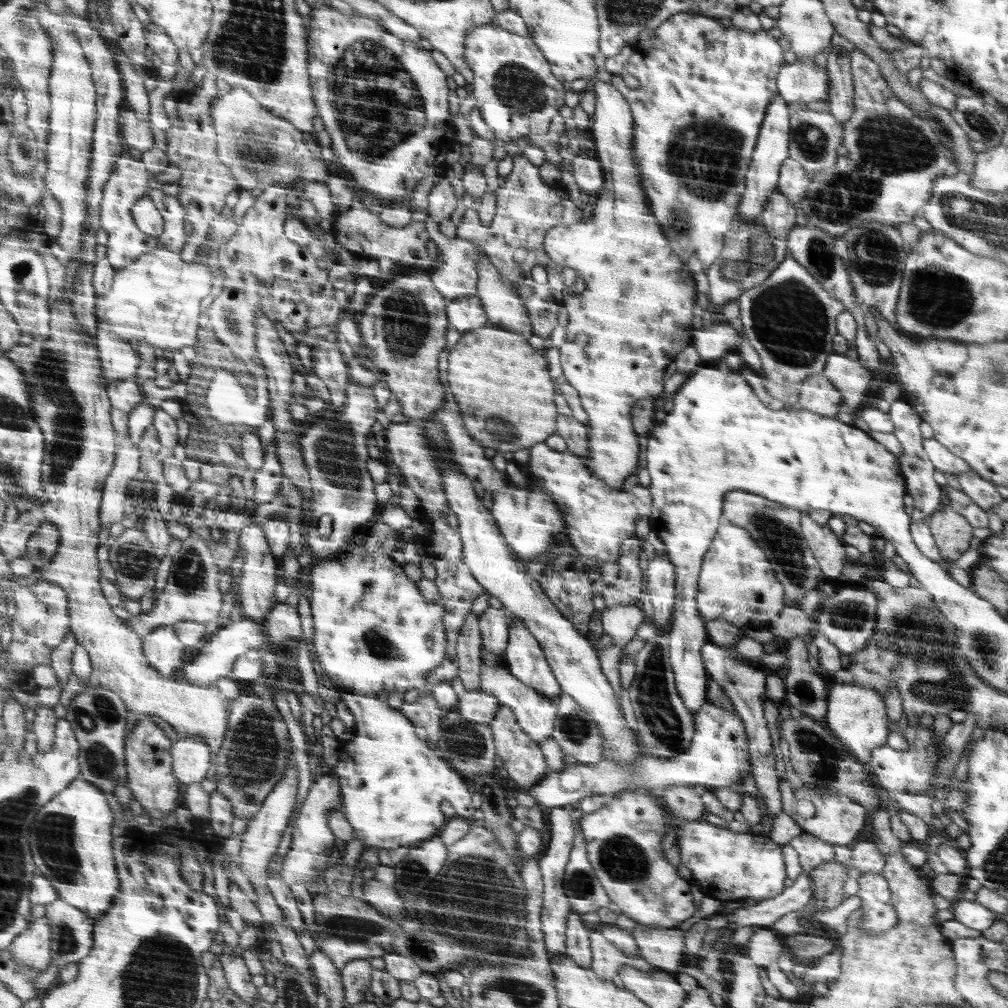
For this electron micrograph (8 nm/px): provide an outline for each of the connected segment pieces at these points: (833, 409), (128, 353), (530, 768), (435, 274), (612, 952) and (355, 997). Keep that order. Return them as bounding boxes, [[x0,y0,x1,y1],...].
[[798,373,842,417],[98,321,141,386],[488,706,550,788],[425,215,481,299],[589,929,652,980],[341,960,372,1006]]

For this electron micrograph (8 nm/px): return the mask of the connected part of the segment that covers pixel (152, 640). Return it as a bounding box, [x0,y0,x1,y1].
[144,626,188,678]

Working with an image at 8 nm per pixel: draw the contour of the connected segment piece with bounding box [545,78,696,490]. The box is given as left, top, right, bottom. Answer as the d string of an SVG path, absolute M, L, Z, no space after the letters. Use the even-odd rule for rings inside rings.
M592 78L592 86L590 90L596 94L595 112L592 116L592 126L588 132L588 139L594 143L592 153L599 160L602 169L604 170L604 182L600 192L595 195L590 205L589 216L586 220L580 221L580 224L560 225L552 228L546 237L546 251L547 255L560 266L569 266L580 274L580 278L584 280L586 286L585 290L580 294L582 300L578 302L564 302L566 310L568 310L569 321L566 326L566 341L560 346L560 360L561 367L567 382L574 386L579 392L580 400L586 414L588 414L589 426L587 427L588 438L587 445L589 448L589 455L583 460L588 460L588 468L591 468L600 480L603 480L608 486L621 489L624 480L628 476L632 476L636 472L636 464L638 464L638 437L632 428L632 420L630 420L630 412L632 406L638 400L652 400L662 392L662 384L664 384L664 370L666 366L690 344L692 340L692 306L694 306L694 298L696 298L696 284L692 278L692 272L682 264L682 260L670 250L662 230L660 230L660 223L653 215L651 208L648 206L647 198L645 197L643 188L641 187L641 179L639 169L636 168L635 157L632 156L632 134L634 129L634 120L631 109L629 108L626 98L619 92L619 89L612 83L604 83Z

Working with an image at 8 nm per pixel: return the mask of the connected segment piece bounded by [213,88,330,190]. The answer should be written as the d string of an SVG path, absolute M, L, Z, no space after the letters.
M234 88L226 96L220 96L213 110L216 130L220 130L220 155L224 164L235 173L241 190L265 188L283 184L290 186L302 179L322 183L328 176L322 160L316 160L304 146L302 132L288 120L270 114L262 108L244 88Z

